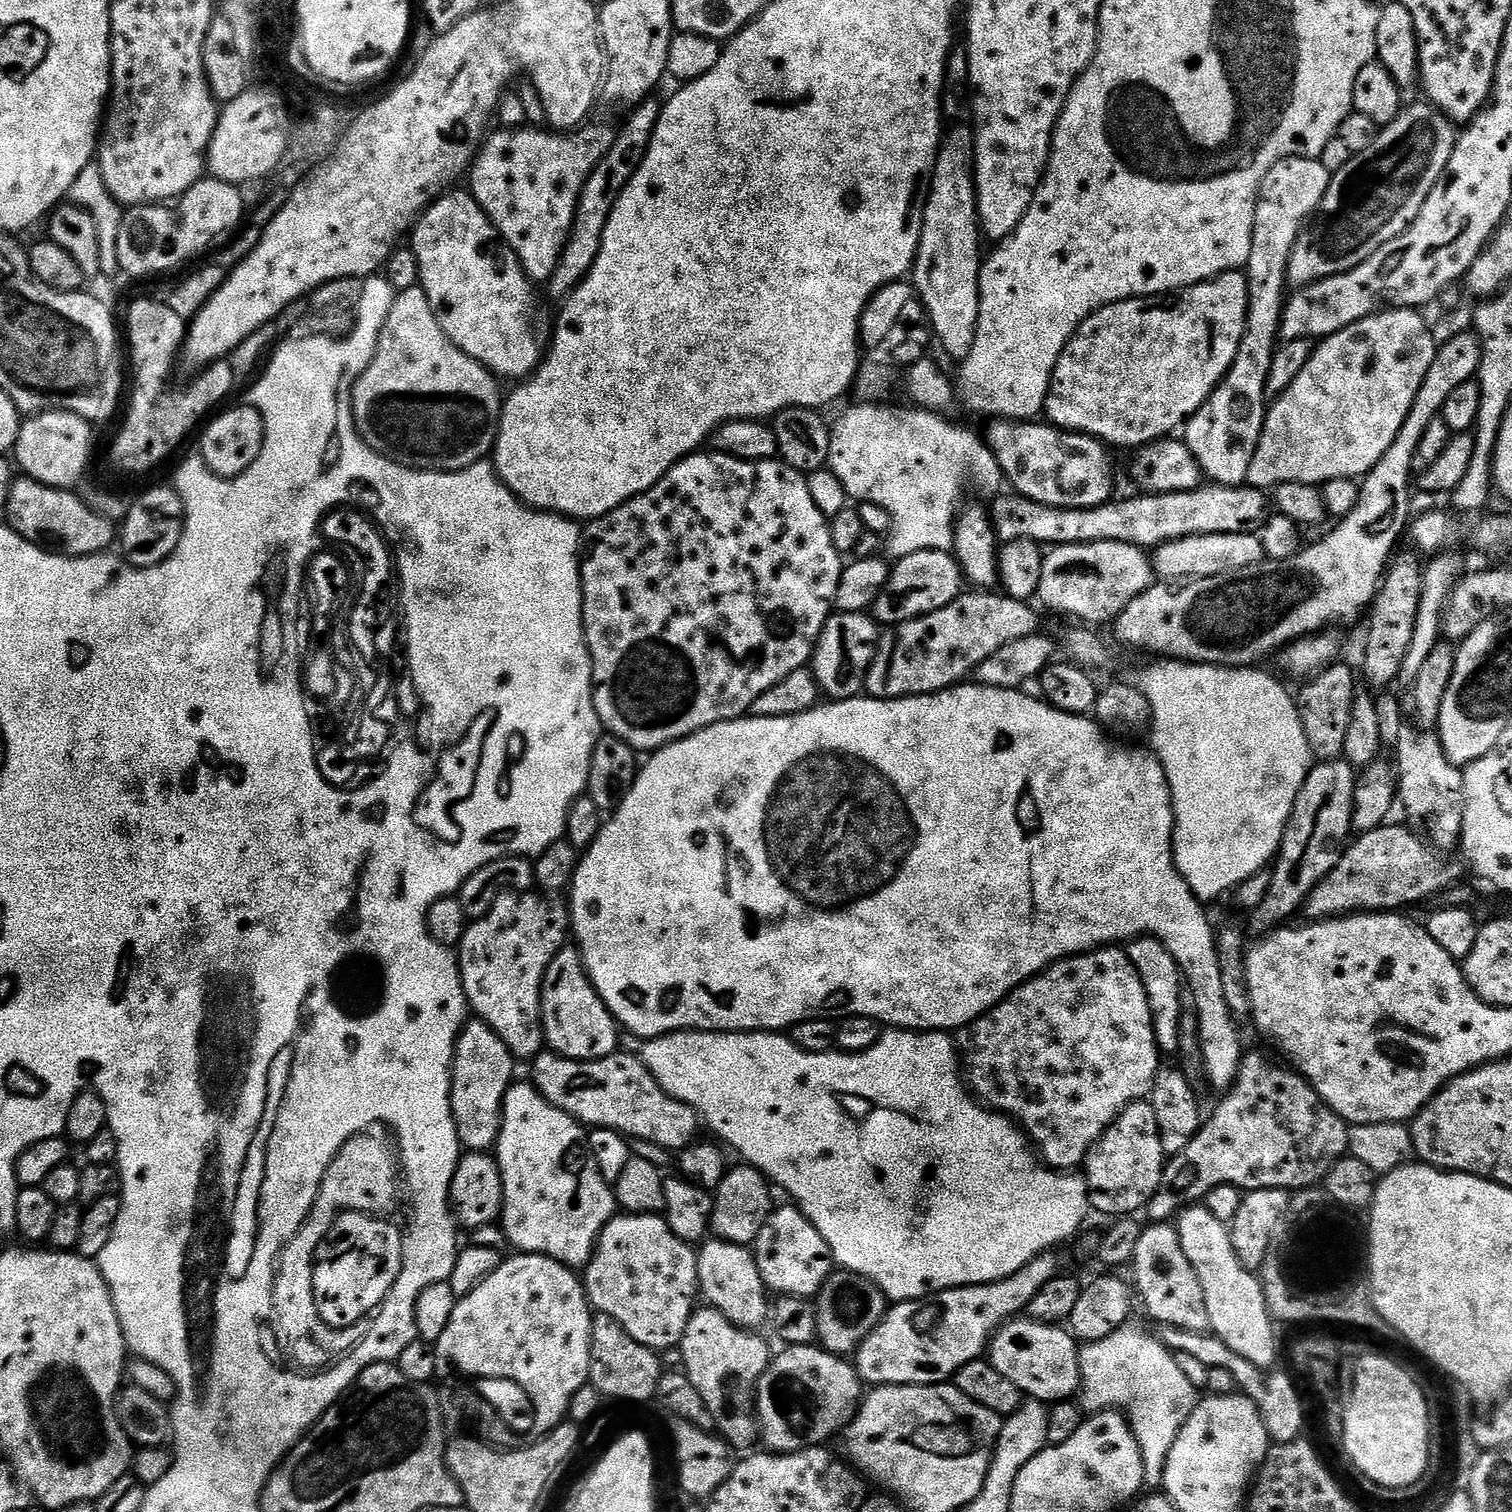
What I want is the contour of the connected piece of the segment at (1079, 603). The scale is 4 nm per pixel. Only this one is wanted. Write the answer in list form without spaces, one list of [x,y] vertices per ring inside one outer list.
[[[1126,542],[1058,544],[1045,555],[1038,600],[1088,626],[1111,625],[1138,594],[1154,583],[1149,553]]]

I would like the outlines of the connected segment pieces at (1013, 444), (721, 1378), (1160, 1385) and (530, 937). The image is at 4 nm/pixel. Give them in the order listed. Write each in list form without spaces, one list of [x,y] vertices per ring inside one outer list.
[[[996,418],[984,433],[985,444],[994,454],[1001,475],[1010,482],[1011,489],[1017,495],[1056,507],[1093,508],[1107,503],[1113,495],[1109,449],[1092,436],[1036,423],[1040,422]]]
[[[711,1306],[697,1307],[693,1311],[690,1322],[686,1326],[686,1334],[680,1339],[678,1353],[684,1359],[682,1371],[694,1382],[698,1394],[702,1394],[702,1402],[710,1406],[710,1414],[714,1414],[719,1435],[733,1449],[748,1448],[758,1440],[758,1421],[754,1415],[754,1400],[751,1395],[739,1396],[736,1392],[755,1393],[759,1378],[768,1369],[768,1361],[772,1359],[773,1349],[768,1349],[766,1341],[755,1331],[739,1328],[734,1322],[727,1320],[718,1309]]]
[[[1129,1322],[1114,1334],[1102,1338],[1093,1344],[1085,1344],[1080,1348],[1080,1367],[1085,1385],[1104,1384],[1104,1392],[1113,1409],[1123,1410],[1136,1433],[1136,1441],[1144,1463],[1144,1478],[1149,1485],[1159,1485],[1164,1478],[1164,1467],[1168,1461],[1170,1450],[1187,1422],[1188,1416],[1198,1403],[1198,1390],[1190,1386],[1190,1382],[1182,1370],[1178,1370],[1175,1355],[1169,1352],[1155,1335],[1152,1336],[1144,1328],[1139,1328],[1135,1322]]]
[[[529,890],[526,892],[503,892],[496,899],[494,906],[490,906],[488,913],[481,920],[473,920],[469,923],[468,928],[464,931],[464,936],[461,938],[458,945],[458,963],[460,965],[460,981],[464,987],[464,997],[468,999],[468,1007],[471,1015],[475,1019],[486,1022],[486,1026],[490,1026],[490,1030],[494,1030],[494,1034],[498,1034],[498,1038],[502,1038],[502,1042],[506,1042],[506,1046],[512,1051],[513,1057],[520,1062],[531,1061],[532,1057],[538,1053],[545,1051],[544,1043],[544,1027],[540,1021],[540,991],[542,990],[542,982],[546,974],[546,966],[550,966],[550,962],[554,958],[554,954],[559,948],[565,947],[566,941],[570,936],[570,912],[560,898],[549,898],[544,894],[537,894],[535,891]]]

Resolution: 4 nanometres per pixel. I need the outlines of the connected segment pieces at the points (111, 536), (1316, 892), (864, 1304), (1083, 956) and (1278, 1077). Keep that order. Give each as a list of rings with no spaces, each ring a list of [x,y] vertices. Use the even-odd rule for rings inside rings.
[[[27,478],[13,479],[8,487],[8,511],[6,513],[6,524],[16,531],[22,538],[26,538],[32,544],[48,549],[62,556],[99,556],[107,553],[108,548],[113,547],[118,532],[114,524],[105,520],[102,516],[94,513],[90,506],[80,496],[75,496],[75,491],[62,488],[51,488],[37,480]]]
[[[1392,823],[1359,833],[1345,847],[1338,866],[1314,886],[1303,906],[1303,915],[1308,915],[1309,921],[1319,922],[1362,912],[1404,910],[1407,904],[1428,900],[1440,891],[1441,895],[1459,881],[1456,879],[1460,876],[1460,868],[1454,861],[1444,861],[1440,857],[1443,855],[1430,846],[1419,831],[1411,832]]]
[[[836,1270],[821,1286],[814,1300],[814,1307],[819,1347],[825,1348],[827,1352],[852,1354],[867,1338],[870,1330],[878,1326],[878,1322],[888,1311],[890,1304],[883,1290],[862,1274]]]
[[[1109,946],[1107,948],[1098,948],[1094,952],[1081,952],[1078,956],[1070,956],[1067,960],[1057,960],[1054,964],[1049,964],[1039,976],[1032,977],[1031,980],[1027,980],[1022,986],[1018,986],[1013,990],[1008,997],[1005,998],[1000,1004],[995,1004],[991,1010],[986,1014],[982,1014],[976,1020],[971,1020],[965,1028],[955,1029],[954,1032],[954,1043],[958,1053],[958,1059],[962,1065],[963,1075],[966,1077],[966,1083],[974,1093],[977,1100],[981,1104],[997,1111],[1003,1112],[1005,1116],[1011,1118],[1019,1127],[1022,1129],[1025,1136],[1028,1137],[1029,1141],[1034,1145],[1035,1151],[1038,1153],[1039,1159],[1043,1161],[1049,1168],[1055,1168],[1057,1170],[1076,1170],[1083,1165],[1085,1158],[1088,1156],[1089,1150],[1100,1141],[1102,1134],[1108,1127],[1111,1126],[1116,1119],[1119,1118],[1120,1112],[1126,1110],[1136,1100],[1143,1100],[1151,1097],[1152,1094],[1152,1083],[1156,1077],[1156,1071],[1162,1066],[1162,1053],[1158,1045],[1156,1045],[1156,1039],[1154,1038],[1154,1026],[1152,1025],[1152,1019],[1150,1018],[1150,1002],[1146,1002],[1146,990],[1142,986],[1142,982],[1138,978],[1138,970],[1134,970],[1134,966],[1130,962],[1127,951],[1120,946]]]
[[[1245,1051],[1240,1061],[1236,1081],[1227,1089],[1224,1101],[1216,1108],[1212,1117],[1201,1123],[1198,1134],[1182,1150],[1182,1154],[1171,1157],[1164,1165],[1162,1182],[1146,1205],[1148,1220],[1168,1222],[1180,1215],[1185,1208],[1199,1205],[1214,1186],[1232,1184],[1241,1190],[1262,1190],[1282,1188],[1285,1190],[1312,1190],[1325,1178],[1328,1172],[1348,1152],[1349,1125],[1310,1086],[1306,1077],[1291,1067],[1283,1068],[1267,1060],[1260,1052]]]

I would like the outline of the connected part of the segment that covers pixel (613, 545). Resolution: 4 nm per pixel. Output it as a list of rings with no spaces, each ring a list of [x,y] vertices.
[[[700,450],[691,456],[685,456],[660,481],[654,486],[650,486],[650,490],[646,490],[641,496],[634,496],[622,506],[610,510],[610,514],[599,516],[597,520],[591,521],[582,532],[580,585],[582,586],[582,598],[584,599],[584,641],[592,659],[592,697],[594,698],[594,706],[596,707],[596,713],[601,725],[611,735],[617,736],[619,740],[626,742],[640,754],[651,754],[657,748],[664,748],[667,744],[672,744],[675,740],[681,740],[682,737],[694,734],[703,728],[709,728],[727,720],[741,719],[751,709],[754,698],[759,698],[760,695],[766,694],[766,690],[770,690],[770,686],[782,682],[782,678],[786,678],[786,674],[805,667],[811,661],[812,652],[816,649],[816,643],[822,634],[822,626],[828,621],[829,616],[834,611],[834,601],[842,571],[842,554],[838,550],[834,550],[834,542],[830,538],[830,530],[828,529],[829,517],[824,516],[822,510],[818,510],[818,506],[814,506],[814,498],[810,498],[807,475],[794,470],[790,465],[781,462],[779,459],[739,460],[733,456],[722,456],[705,452]]]

